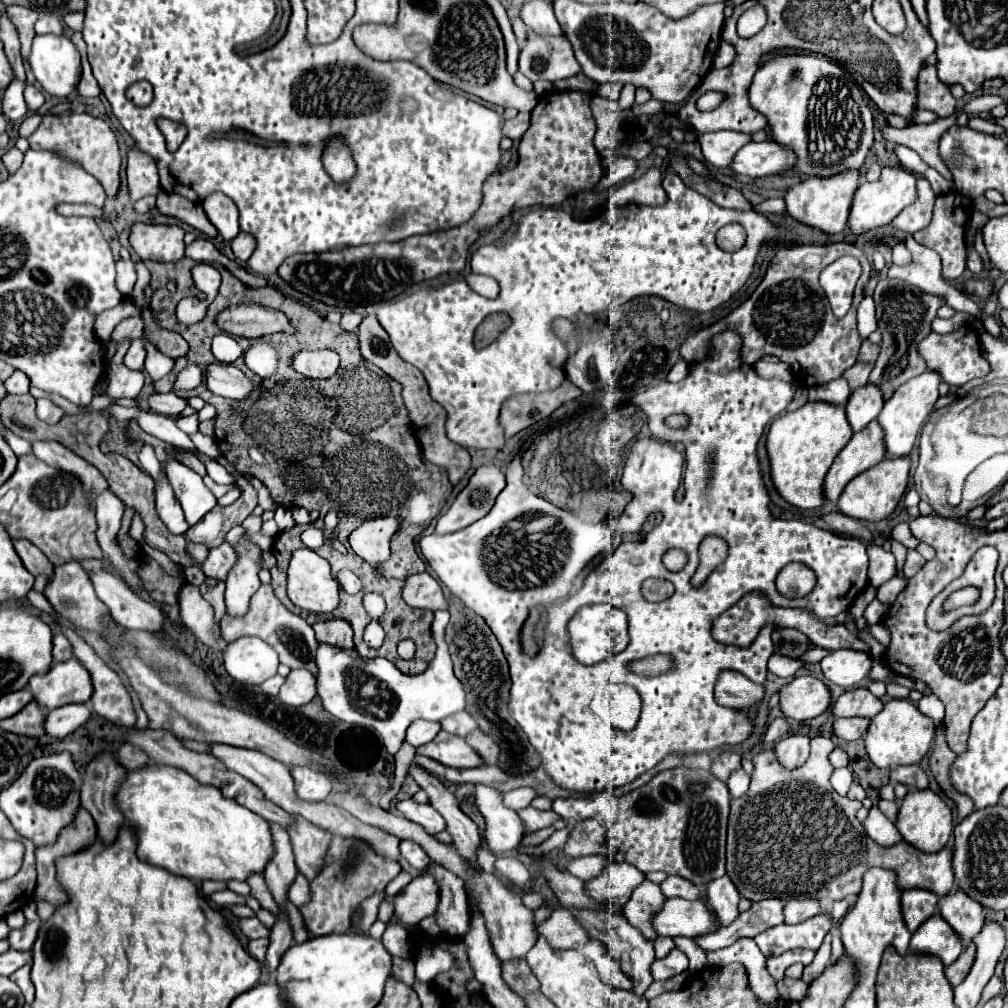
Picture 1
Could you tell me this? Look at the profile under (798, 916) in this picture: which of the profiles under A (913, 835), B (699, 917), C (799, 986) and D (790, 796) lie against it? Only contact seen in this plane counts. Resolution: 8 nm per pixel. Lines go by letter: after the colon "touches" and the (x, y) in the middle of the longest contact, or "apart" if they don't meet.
A: apart
B: apart
C: apart
D: touches (803, 897)

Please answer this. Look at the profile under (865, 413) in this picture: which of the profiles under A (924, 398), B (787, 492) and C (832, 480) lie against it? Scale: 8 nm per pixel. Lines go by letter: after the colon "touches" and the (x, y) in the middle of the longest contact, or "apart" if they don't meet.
A: touches (881, 409)
B: touches (847, 419)
C: touches (865, 425)

